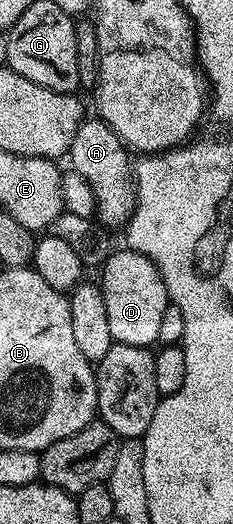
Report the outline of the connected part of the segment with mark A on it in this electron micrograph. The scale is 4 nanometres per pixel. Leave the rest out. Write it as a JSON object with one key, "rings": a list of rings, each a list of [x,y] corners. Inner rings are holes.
{"rings":[[[88,117],[78,125],[78,133],[74,133],[70,152],[70,167],[94,189],[99,222],[109,228],[119,223],[120,226],[127,224],[136,208],[136,176],[133,160],[128,160],[128,155],[129,148],[118,138],[116,130],[103,119]]]}

